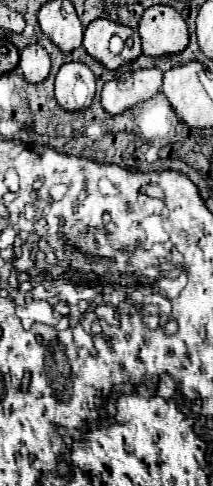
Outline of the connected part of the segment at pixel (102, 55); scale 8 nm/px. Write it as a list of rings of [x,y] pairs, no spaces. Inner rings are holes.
[[[97,18],[93,20],[87,28],[85,28],[85,36],[83,36],[83,48],[87,50],[87,54],[91,58],[95,58],[97,62],[101,62],[103,66],[107,66],[109,70],[115,70],[119,68],[121,64],[125,62],[131,62],[135,60],[139,54],[141,54],[141,40],[139,40],[139,34],[135,30],[131,30],[129,26],[125,24],[117,24],[117,22],[111,22],[107,18]],[[113,34],[119,34],[123,40],[129,40],[133,36],[133,48],[129,48],[125,44],[123,52],[121,54],[111,54],[109,52],[109,38]]]

